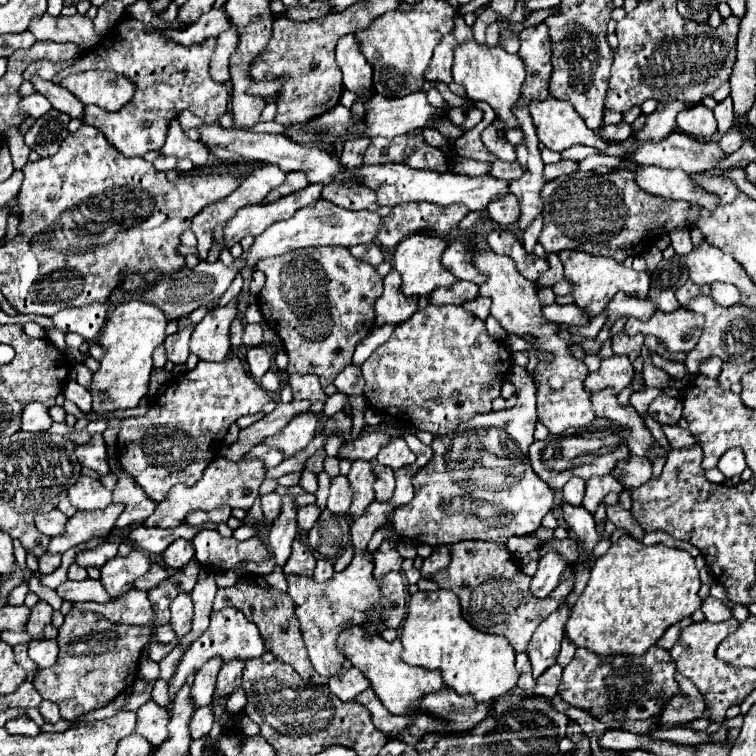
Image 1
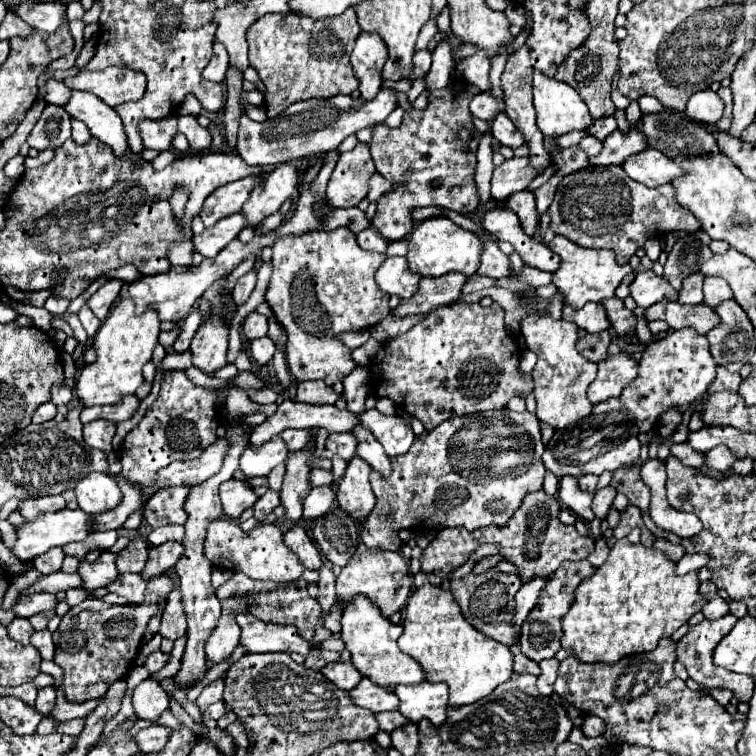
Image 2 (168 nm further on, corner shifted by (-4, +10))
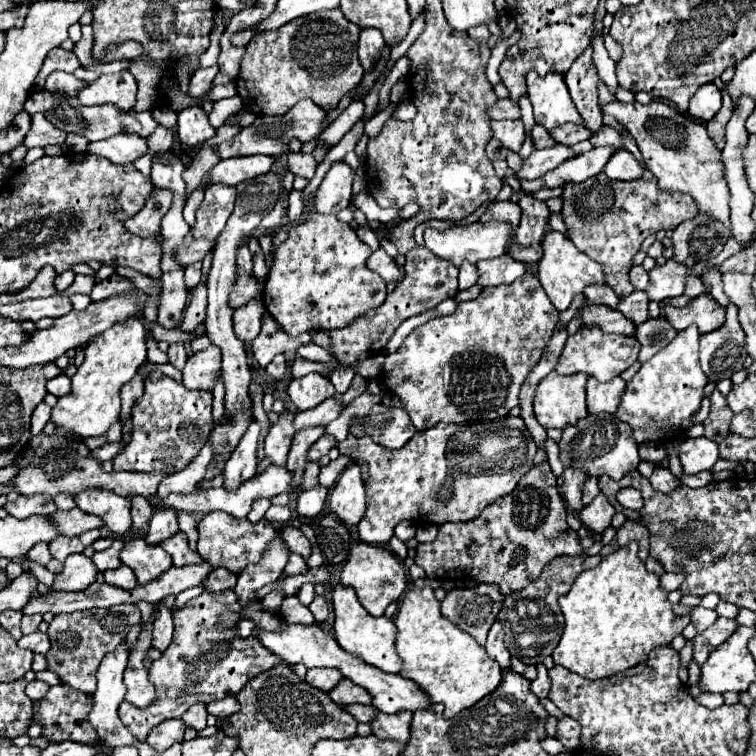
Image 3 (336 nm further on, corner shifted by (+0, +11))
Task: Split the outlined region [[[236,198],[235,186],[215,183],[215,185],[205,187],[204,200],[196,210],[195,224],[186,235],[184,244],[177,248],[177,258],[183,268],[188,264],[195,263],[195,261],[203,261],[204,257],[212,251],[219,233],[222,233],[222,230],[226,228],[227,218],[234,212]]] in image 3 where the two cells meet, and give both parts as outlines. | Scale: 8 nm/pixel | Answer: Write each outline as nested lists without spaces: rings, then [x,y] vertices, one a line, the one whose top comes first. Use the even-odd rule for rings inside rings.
[[[215,183],[205,187],[204,200],[196,210],[194,237],[215,241],[226,228],[227,218],[234,212],[237,190],[235,186]]]
[[[190,230],[185,237],[184,244],[177,248],[177,258],[183,268],[195,261],[203,261],[212,248],[215,247],[215,241],[209,241],[206,237],[194,237],[194,230]]]

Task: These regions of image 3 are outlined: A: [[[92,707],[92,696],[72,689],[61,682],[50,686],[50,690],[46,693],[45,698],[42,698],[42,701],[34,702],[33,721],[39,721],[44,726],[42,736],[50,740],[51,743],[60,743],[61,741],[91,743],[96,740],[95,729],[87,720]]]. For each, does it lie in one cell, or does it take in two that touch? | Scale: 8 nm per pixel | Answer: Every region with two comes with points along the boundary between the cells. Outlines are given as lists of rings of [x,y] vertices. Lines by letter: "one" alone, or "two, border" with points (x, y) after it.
A: one

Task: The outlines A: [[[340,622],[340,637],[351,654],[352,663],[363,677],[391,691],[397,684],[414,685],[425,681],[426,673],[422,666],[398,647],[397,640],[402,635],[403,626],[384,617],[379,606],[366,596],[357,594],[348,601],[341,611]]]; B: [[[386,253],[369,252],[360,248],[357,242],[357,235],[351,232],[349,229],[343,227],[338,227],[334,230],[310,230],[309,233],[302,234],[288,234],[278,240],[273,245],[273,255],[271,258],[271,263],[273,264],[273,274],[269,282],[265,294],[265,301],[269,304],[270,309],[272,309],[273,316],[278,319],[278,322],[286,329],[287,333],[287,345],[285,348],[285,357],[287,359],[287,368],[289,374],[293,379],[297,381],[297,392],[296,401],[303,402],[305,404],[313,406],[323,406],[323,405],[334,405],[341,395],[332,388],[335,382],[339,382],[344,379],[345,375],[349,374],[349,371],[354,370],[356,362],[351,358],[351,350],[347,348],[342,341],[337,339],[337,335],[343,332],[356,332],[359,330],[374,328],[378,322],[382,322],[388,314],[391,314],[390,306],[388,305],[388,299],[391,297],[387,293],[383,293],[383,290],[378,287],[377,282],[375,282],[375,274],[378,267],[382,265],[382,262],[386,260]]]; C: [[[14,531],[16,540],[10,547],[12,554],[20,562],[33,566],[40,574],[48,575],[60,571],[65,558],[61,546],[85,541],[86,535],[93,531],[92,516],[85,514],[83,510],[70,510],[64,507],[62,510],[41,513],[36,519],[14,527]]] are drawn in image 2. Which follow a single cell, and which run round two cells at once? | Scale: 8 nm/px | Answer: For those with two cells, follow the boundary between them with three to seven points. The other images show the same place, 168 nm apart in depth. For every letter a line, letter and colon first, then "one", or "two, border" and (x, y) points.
A: one
B: two, border (297, 382), (318, 379), (331, 386)
C: two, border (60, 547), (54, 546), (47, 549), (37, 555), (30, 564)

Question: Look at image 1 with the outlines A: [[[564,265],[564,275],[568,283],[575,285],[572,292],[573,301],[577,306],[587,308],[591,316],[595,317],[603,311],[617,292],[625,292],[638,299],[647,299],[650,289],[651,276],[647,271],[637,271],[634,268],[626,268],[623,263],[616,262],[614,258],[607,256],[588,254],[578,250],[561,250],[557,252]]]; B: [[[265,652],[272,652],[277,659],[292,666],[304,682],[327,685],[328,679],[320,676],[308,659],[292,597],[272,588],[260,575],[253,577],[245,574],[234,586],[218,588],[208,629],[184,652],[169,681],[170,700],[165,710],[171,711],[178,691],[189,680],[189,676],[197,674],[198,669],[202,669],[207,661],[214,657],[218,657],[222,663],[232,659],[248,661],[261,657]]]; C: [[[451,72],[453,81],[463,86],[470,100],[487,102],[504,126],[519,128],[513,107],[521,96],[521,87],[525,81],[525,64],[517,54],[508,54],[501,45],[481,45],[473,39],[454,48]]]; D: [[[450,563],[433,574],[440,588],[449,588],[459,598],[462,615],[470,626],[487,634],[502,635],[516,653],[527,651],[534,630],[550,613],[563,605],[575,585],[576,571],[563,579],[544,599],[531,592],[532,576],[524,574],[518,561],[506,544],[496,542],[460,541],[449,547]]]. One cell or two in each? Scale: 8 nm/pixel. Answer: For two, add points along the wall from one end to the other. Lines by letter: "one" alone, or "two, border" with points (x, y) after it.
A: one
B: two, border (213, 611), (226, 606), (236, 607), (257, 628), (267, 651)
C: one
D: one

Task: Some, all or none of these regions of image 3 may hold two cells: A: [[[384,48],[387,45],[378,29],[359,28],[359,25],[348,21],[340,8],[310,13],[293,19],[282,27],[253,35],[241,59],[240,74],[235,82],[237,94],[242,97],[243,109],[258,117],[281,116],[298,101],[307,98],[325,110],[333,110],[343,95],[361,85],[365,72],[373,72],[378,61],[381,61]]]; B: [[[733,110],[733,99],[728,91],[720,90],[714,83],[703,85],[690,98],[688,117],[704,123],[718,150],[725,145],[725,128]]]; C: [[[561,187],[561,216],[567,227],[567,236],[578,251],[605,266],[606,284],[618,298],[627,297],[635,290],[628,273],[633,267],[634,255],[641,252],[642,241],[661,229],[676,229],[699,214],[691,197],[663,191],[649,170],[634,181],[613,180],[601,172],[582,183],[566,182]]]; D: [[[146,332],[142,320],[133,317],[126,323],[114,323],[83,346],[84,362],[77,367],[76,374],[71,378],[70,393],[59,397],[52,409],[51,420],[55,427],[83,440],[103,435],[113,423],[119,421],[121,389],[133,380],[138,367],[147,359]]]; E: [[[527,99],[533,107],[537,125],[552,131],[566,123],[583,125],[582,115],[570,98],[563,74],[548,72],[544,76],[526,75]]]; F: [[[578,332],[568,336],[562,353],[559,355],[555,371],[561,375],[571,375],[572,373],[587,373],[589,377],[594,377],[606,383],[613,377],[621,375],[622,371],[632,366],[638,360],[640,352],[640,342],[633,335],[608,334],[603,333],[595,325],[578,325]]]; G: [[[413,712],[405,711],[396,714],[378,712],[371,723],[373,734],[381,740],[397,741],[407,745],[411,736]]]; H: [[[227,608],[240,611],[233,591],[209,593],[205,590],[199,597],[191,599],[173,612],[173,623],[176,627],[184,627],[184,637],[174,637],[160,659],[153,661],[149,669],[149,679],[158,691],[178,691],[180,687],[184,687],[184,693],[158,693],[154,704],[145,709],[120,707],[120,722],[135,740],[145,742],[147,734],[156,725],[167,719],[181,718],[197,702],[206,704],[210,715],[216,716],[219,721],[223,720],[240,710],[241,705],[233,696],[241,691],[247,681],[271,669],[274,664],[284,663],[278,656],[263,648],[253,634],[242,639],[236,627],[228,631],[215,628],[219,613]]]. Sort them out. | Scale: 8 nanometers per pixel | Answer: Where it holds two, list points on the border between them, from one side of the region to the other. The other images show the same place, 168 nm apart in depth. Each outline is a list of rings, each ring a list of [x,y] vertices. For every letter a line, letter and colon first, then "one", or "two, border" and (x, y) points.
A: two, border (361, 29), (356, 43), (356, 51), (364, 72)
B: two, border (721, 90), (721, 106), (704, 123)
C: one
D: one
E: one
F: one
G: one
H: two, border (232, 696), (226, 695), (222, 698), (217, 698), (212, 700), (207, 706)

